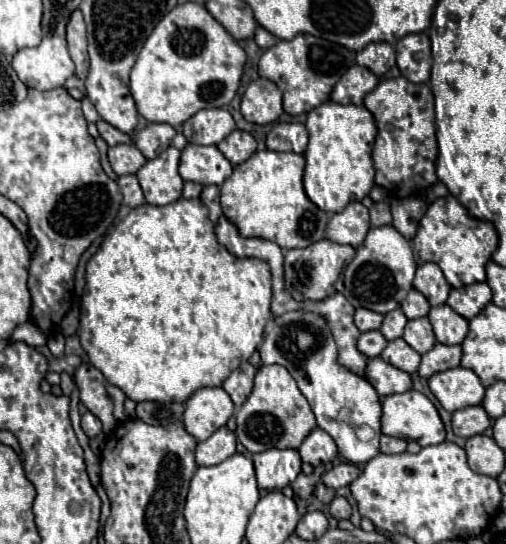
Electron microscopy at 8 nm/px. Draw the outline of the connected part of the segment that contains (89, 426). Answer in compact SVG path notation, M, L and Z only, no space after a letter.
M92 412L82 414L82 424L80 426L82 426L82 430L84 430L84 434L88 438L94 438L94 436L98 436L102 432L102 422Z

